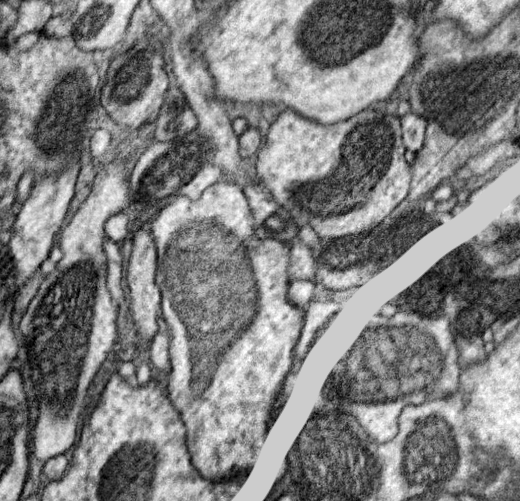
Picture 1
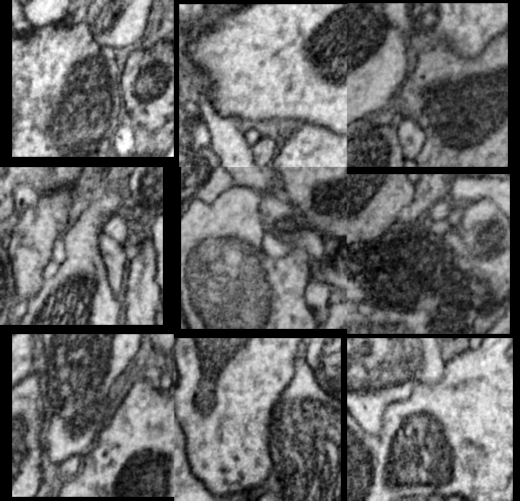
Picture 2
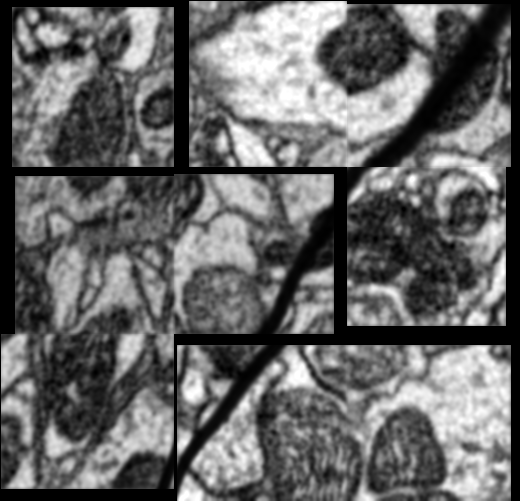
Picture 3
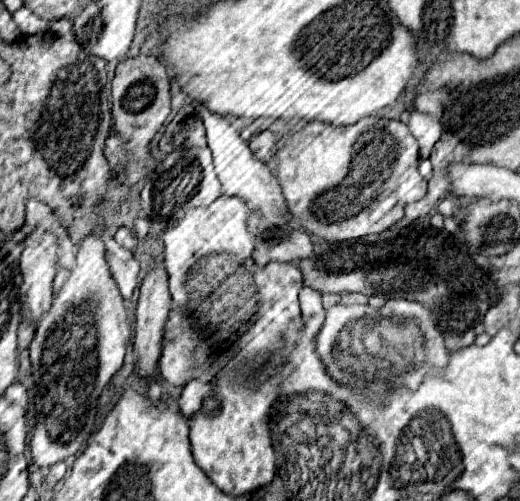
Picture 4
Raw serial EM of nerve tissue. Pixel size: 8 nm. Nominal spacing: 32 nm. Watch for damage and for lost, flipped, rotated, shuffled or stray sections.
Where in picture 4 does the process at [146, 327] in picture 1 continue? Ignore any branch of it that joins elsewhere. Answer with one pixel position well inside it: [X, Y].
[153, 307]

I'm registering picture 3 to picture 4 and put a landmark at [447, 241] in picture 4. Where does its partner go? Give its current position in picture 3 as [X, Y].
[414, 219]

